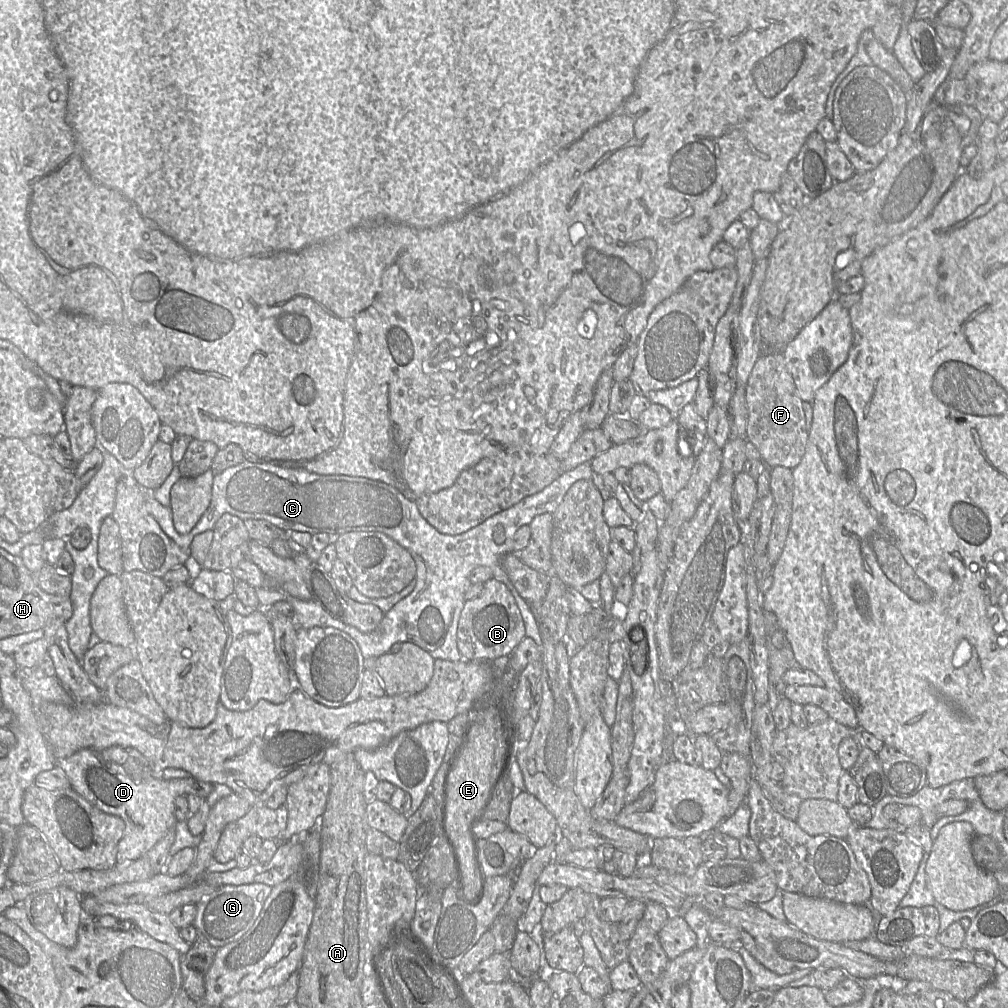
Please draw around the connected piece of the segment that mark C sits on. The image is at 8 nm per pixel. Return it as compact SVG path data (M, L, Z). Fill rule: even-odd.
M247 460L214 475L210 505L194 528L186 535L179 534L175 529L170 507L171 489L181 478L178 465L174 464L170 475L159 488L155 490L144 489L143 493L148 512L156 520L163 532L184 551L190 550L191 543L196 535L207 530L213 530L218 519L225 513L235 515L242 520L266 520L284 531L306 532L312 536L319 533L341 536L349 532L379 532L387 535L411 554L416 564L416 583L410 595L402 599L384 614L379 627L373 632L363 633L355 627L331 617L312 599L309 601L299 600L290 597L281 589L257 588L256 595L259 601L259 609L268 609L275 603L286 600L295 610L295 616L292 620L298 628L333 627L339 629L356 641L365 660L390 653L395 643L412 643L427 651L434 659L456 662L462 659L457 647L457 627L460 614L466 602L465 592L471 586L469 580L470 573L479 566L490 568L493 578L504 583L511 591L524 622L526 637L532 638L542 653L542 640L535 615L530 605L519 595L502 568L501 558L505 554L513 553L513 537L521 526L529 525L534 517L539 514L554 512L572 484L578 480L591 480L592 475L593 470L590 462L584 462L561 474L541 491L523 498L510 508L496 513L476 527L458 535L447 535L438 532L422 517L415 501L407 499L396 488L386 483L364 477L320 475L301 468L286 468L253 463Z

